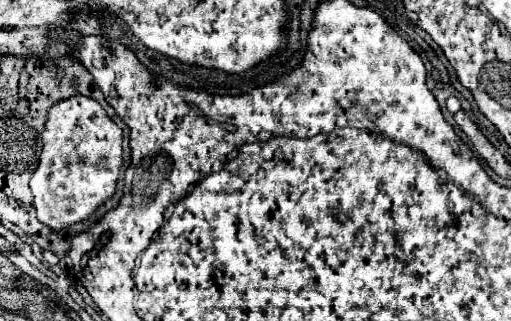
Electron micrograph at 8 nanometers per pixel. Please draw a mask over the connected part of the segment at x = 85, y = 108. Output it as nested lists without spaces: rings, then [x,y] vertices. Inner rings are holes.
[[[89,96],[61,100],[49,110],[43,132],[43,152],[31,176],[37,218],[53,230],[67,228],[91,216],[99,204],[115,194],[115,182],[123,162],[121,128],[107,116],[101,104]]]

